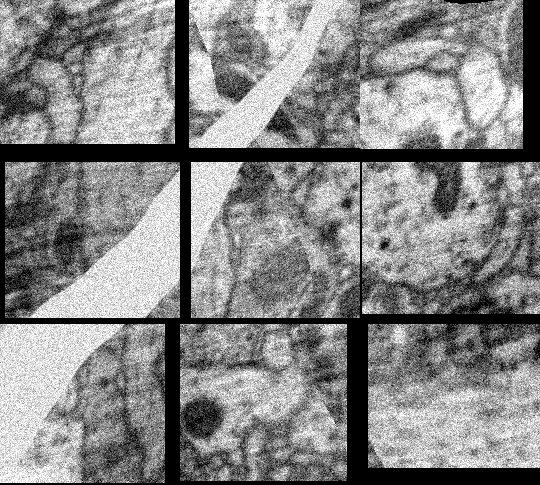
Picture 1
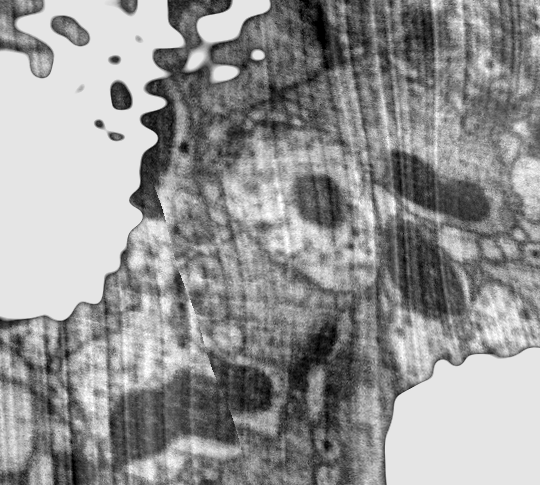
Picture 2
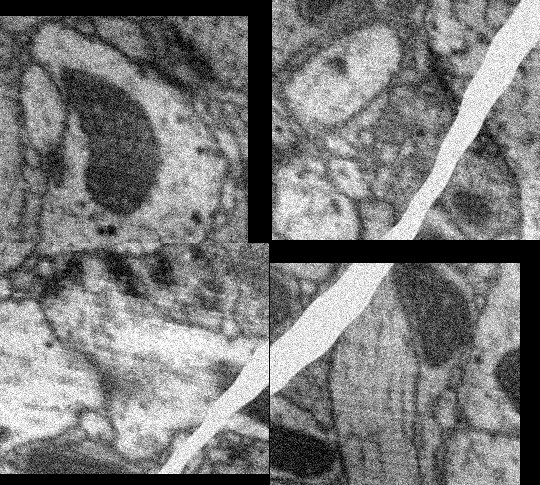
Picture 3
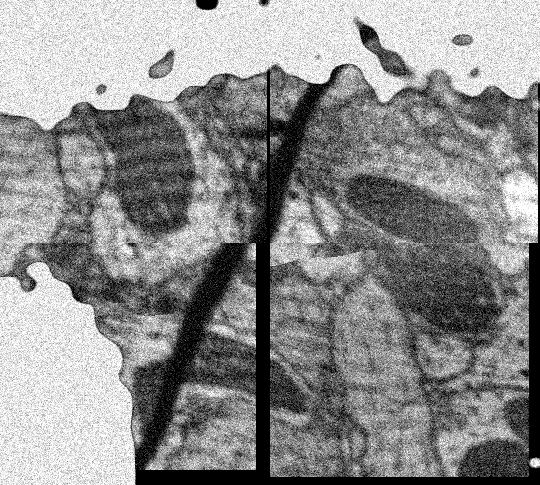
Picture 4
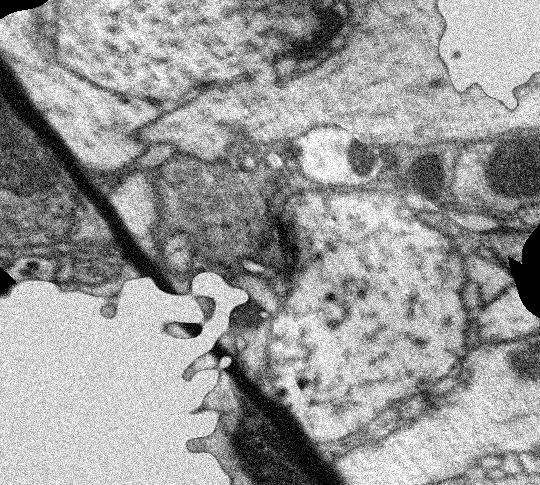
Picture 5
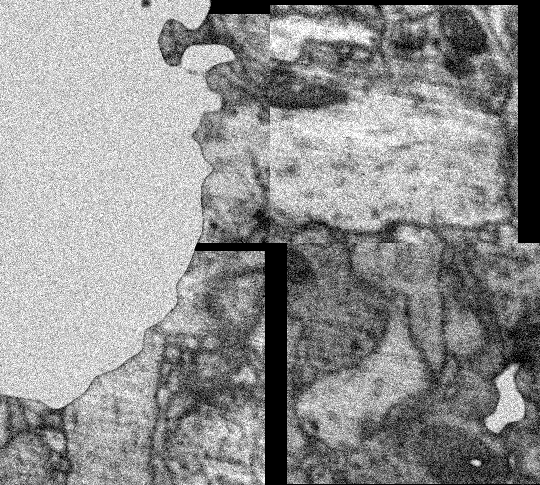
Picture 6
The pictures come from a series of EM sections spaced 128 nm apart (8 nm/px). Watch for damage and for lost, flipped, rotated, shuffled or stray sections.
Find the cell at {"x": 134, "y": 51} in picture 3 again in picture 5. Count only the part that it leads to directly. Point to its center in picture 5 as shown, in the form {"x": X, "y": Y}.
{"x": 490, "y": 278}

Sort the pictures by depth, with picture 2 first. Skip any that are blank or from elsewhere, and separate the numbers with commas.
2, 4, 3, 1, 6, 5

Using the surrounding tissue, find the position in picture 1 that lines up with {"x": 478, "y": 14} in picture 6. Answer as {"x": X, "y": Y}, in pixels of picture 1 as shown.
{"x": 344, "y": 283}

